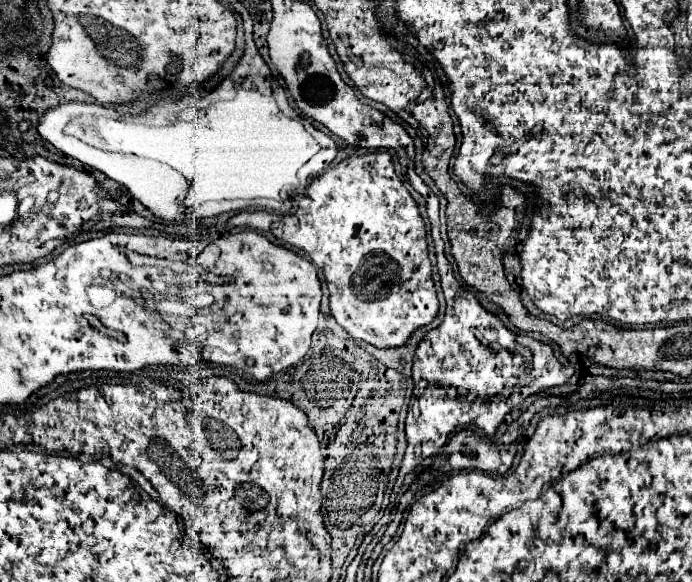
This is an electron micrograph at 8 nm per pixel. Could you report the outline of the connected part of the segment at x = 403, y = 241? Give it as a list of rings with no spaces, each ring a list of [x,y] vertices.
[[[386,151],[352,155],[340,161],[336,167],[324,171],[320,177],[312,179],[294,215],[282,215],[278,221],[276,213],[242,211],[230,219],[230,225],[270,231],[282,243],[298,247],[310,255],[312,263],[326,275],[332,317],[354,339],[366,341],[380,349],[402,347],[416,329],[432,323],[438,313],[438,297],[432,281],[424,221],[418,213],[416,201],[396,175],[390,153]]]

